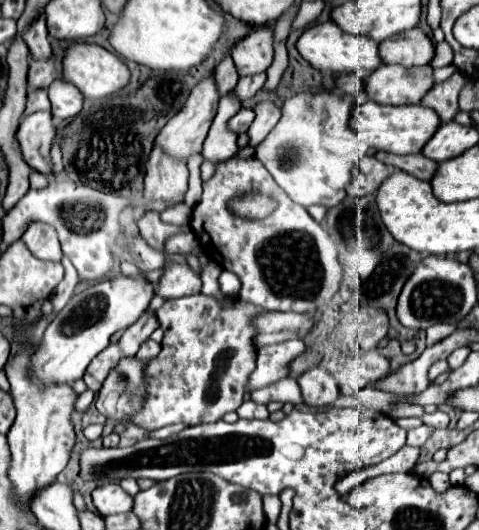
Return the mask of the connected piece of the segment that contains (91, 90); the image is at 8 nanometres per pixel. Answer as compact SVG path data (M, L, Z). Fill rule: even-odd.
M72 43L64 51L62 75L64 75L64 79L68 83L76 85L80 89L80 93L84 97L88 97L88 99L98 99L98 97L112 95L112 93L116 93L118 89L122 89L130 81L130 71L122 63L122 59L118 59L116 53L106 51L100 45L90 45L90 43Z

